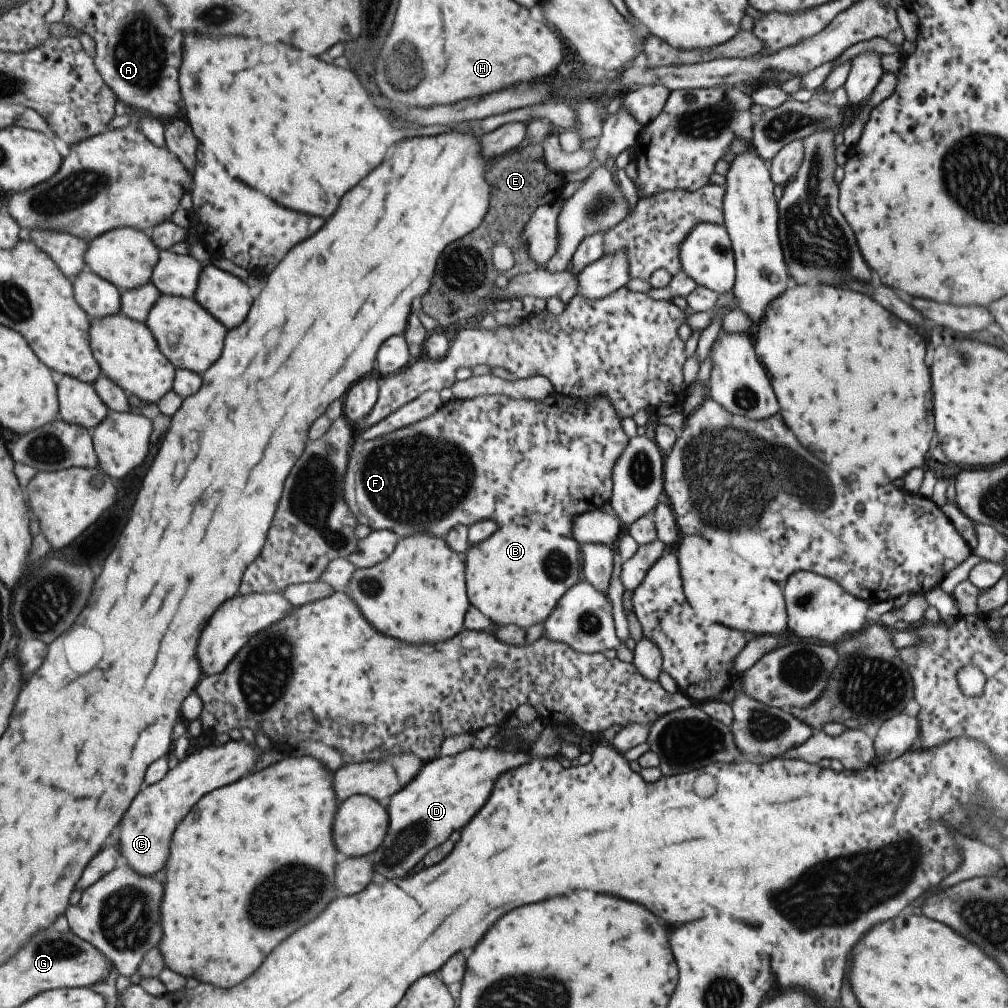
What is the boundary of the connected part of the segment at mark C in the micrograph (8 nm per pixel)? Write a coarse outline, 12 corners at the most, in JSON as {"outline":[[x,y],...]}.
{"outline":[[203,742],[147,786],[119,828],[119,863],[153,876],[203,794],[261,750]]}

